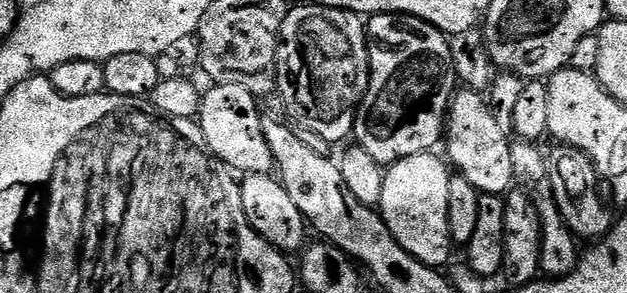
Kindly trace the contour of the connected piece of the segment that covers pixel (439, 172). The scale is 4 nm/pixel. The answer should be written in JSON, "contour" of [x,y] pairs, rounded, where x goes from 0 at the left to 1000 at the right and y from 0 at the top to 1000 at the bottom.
{"contour":[[[691,519],[663,526],[625,556],[612,584],[604,727],[608,747],[617,765],[617,778],[624,778],[624,805],[636,819],[636,833],[649,863],[662,874],[675,901],[703,915],[718,891],[719,816],[713,778],[713,642],[719,580],[711,543],[695,539],[697,532]]]}

